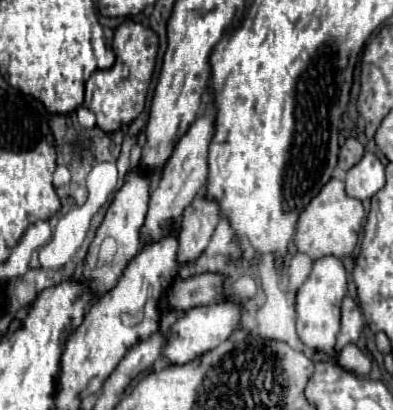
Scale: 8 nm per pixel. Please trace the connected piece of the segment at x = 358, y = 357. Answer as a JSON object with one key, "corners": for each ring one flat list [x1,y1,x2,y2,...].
{"corners":[[355,344,347,345,342,352,340,352,340,366,348,368,356,375,366,376,371,371,371,359,361,351]]}

